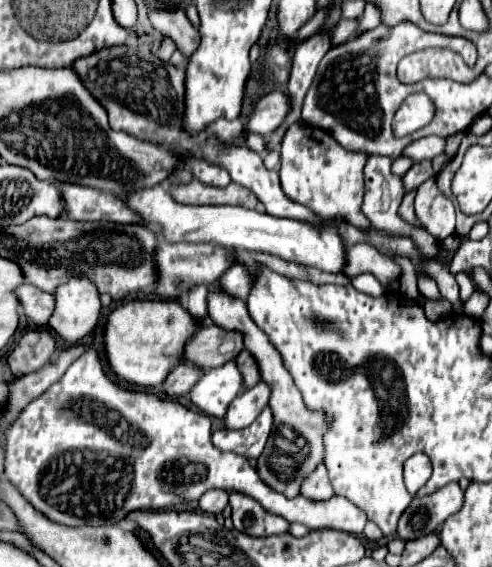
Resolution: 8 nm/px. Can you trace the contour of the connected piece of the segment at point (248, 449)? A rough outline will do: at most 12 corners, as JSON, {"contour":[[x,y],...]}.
{"contour":[[272,412],[244,430],[216,430],[214,446],[258,458],[270,436]]}

